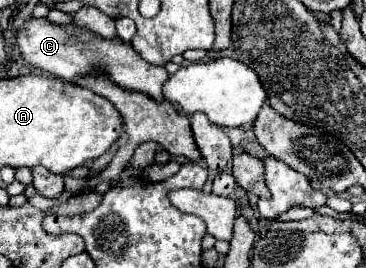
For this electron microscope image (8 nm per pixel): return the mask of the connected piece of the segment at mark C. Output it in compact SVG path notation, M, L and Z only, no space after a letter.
M30 18L24 22L24 26L18 30L18 46L24 56L24 60L40 70L46 70L62 80L72 82L76 76L88 74L88 72L104 72L108 74L116 84L128 90L140 90L154 100L164 100L162 96L162 84L168 80L168 72L164 66L154 66L140 58L140 54L126 42L120 40L106 40L94 32L76 28L74 24L56 26L50 24L46 18Z

